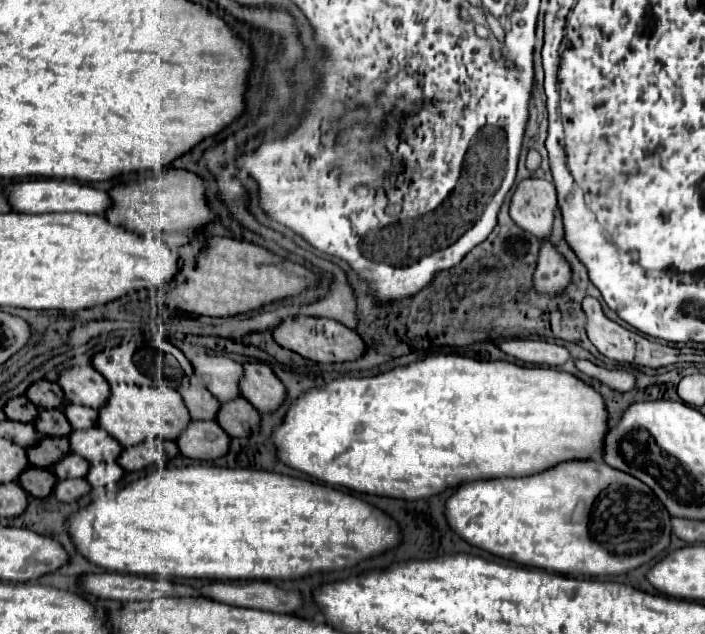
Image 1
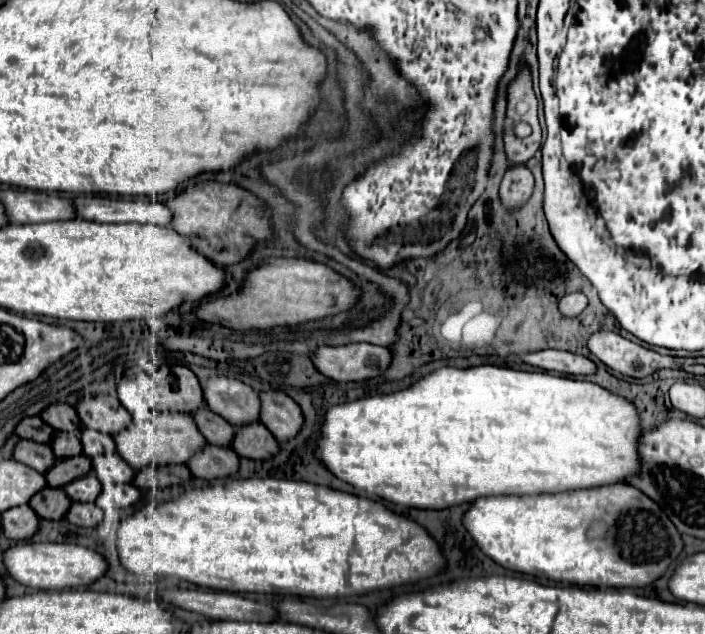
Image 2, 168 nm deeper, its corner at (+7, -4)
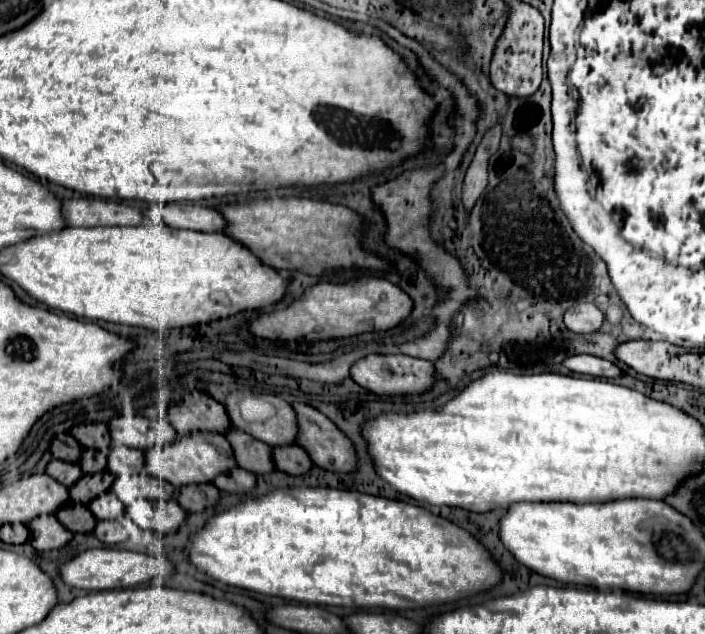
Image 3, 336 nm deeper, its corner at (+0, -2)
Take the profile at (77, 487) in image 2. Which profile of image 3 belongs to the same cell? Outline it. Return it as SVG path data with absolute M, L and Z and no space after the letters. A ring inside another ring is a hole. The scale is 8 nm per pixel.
M105 492L93 502L89 502L89 510L95 514L97 520L117 520L123 516L125 508L113 492Z

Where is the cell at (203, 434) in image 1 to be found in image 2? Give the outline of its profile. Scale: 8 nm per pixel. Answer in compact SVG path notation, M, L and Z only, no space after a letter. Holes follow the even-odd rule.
M206 444L200 452L196 452L186 464L190 472L204 480L214 480L220 476L234 474L238 470L238 454L232 448Z

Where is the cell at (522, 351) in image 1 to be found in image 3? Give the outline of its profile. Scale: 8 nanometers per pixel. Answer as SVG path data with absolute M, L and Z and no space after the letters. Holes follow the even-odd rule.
M589 354L569 356L563 364L571 372L593 376L593 378L609 378L611 380L611 378L623 376L623 370L617 364L613 364L609 360L603 360L603 358L597 358L597 356L589 356Z

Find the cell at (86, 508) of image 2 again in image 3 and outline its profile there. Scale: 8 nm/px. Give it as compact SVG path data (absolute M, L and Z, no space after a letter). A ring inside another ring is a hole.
M113 520L113 522L97 522L97 526L95 526L95 536L103 542L103 544L109 544L109 546L113 546L113 544L119 544L119 542L123 542L123 540L127 540L129 536L127 536L127 530L121 526L121 522L117 522L117 520Z

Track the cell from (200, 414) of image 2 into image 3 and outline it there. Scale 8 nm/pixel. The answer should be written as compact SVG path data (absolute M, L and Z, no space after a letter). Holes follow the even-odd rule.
M233 430L227 434L227 440L231 442L235 450L237 464L253 474L269 474L275 470L273 462L273 450L265 444L255 440L249 434L241 434L239 430Z

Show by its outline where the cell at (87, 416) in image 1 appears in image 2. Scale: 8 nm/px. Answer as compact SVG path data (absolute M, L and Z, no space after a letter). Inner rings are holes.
M82 428L82 446L84 446L84 454L86 456L98 456L102 452L114 452L114 440L110 434L102 434L102 432L94 432L90 428Z

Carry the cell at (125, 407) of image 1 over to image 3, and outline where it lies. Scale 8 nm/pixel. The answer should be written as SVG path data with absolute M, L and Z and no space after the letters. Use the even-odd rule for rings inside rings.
M195 432L189 436L181 436L175 444L147 450L145 458L147 458L147 472L155 478L171 482L175 488L191 486L193 482L213 482L217 474L233 470L233 466L237 466L233 448L227 442L227 438L213 432Z

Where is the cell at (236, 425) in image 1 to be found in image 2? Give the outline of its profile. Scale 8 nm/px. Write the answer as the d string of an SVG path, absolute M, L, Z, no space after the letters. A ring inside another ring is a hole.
M252 422L246 426L240 426L232 438L230 448L244 456L244 458L254 458L254 460L264 460L272 456L278 450L276 438L268 432L268 428L260 422Z

